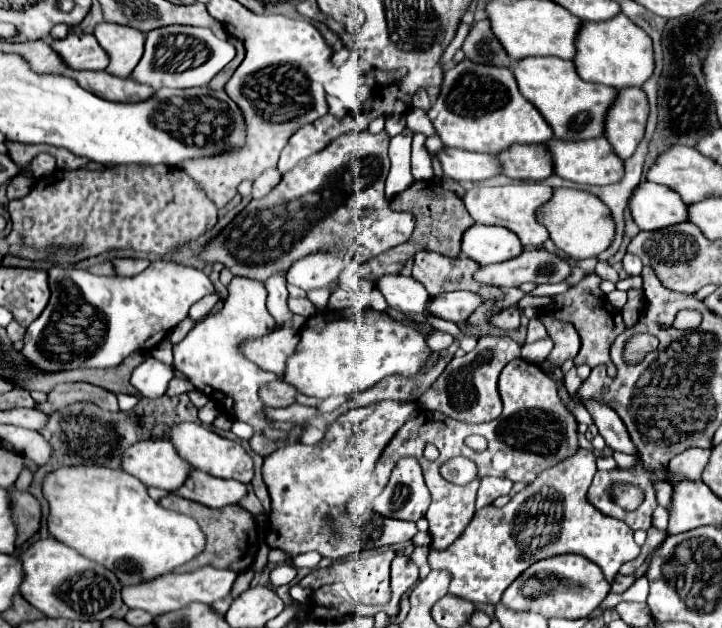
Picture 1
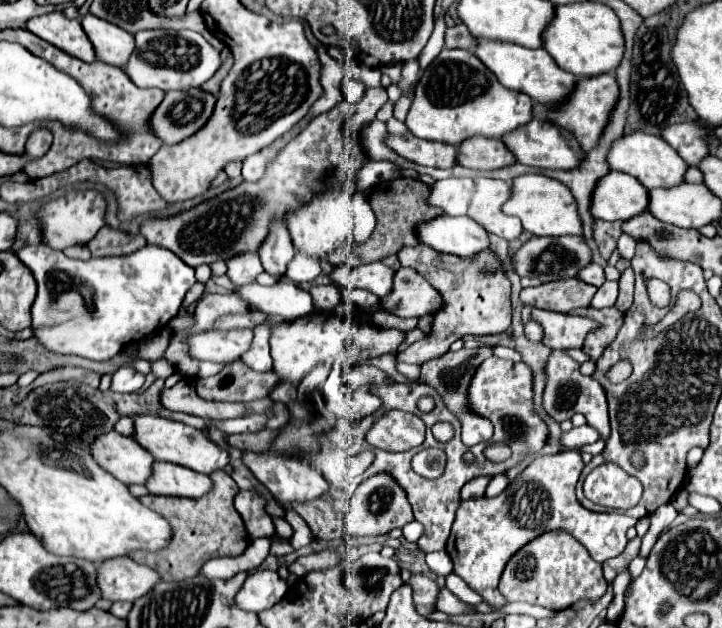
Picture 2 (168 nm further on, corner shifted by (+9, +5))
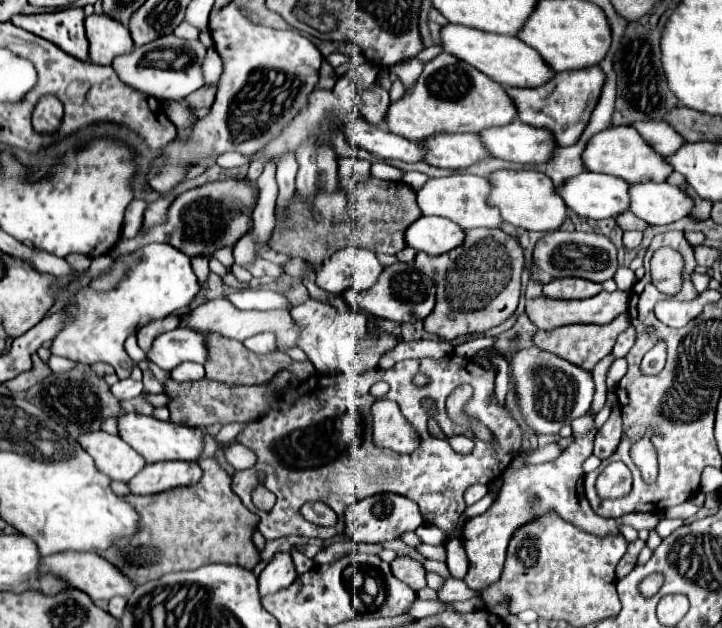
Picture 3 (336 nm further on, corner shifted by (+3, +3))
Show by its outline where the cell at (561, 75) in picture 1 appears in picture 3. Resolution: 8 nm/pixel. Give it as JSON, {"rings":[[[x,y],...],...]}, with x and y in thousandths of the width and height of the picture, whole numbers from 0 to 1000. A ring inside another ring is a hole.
{"rings":[[[618,38],[609,48],[609,64],[612,64],[615,83],[657,105],[659,111],[665,111],[668,118],[673,118],[676,124],[681,124],[684,131],[695,137],[737,140],[737,137],[748,137],[759,131],[759,124],[770,118],[767,111],[759,111],[759,105],[753,105],[753,96],[748,96],[748,86],[742,86],[742,80],[720,67],[715,57],[679,54],[679,51],[657,48],[657,45],[637,41],[637,38]]]}

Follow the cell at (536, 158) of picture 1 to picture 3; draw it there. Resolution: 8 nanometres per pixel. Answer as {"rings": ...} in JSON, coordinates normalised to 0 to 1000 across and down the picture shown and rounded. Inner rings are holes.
{"rings":[[[601,213],[582,229],[590,239],[590,261],[620,271],[640,271],[662,255],[679,252],[670,232],[665,232],[662,213]]]}

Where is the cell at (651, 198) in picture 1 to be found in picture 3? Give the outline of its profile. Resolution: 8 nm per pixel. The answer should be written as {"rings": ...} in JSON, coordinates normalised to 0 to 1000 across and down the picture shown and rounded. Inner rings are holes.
{"rings":[[[803,274],[792,283],[784,283],[776,296],[770,296],[770,309],[781,318],[787,334],[809,347],[850,347],[853,341],[870,334],[870,293],[861,283],[831,277],[831,274]]]}

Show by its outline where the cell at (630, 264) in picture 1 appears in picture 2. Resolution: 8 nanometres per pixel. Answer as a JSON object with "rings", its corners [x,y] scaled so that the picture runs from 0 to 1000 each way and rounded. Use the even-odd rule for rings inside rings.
{"rings":[[[861,373],[861,376],[856,379],[856,401],[859,401],[859,408],[861,408],[864,414],[875,414],[878,398],[881,398],[881,385],[878,385],[878,379]]]}

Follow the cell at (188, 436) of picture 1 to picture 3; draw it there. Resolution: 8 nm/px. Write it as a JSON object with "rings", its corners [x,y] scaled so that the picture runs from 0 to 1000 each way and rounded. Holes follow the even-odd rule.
{"rings":[[[191,656],[169,659],[163,666],[163,694],[180,707],[205,739],[222,732],[274,732],[280,720],[280,688],[274,682],[244,678],[238,672],[224,672],[213,662],[199,662]]]}

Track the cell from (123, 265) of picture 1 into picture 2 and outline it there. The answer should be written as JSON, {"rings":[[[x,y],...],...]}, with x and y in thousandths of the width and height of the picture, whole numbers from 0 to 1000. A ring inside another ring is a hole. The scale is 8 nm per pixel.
{"rings":[[[144,360],[125,385],[122,395],[127,408],[177,408],[202,392],[199,376],[180,376]]]}

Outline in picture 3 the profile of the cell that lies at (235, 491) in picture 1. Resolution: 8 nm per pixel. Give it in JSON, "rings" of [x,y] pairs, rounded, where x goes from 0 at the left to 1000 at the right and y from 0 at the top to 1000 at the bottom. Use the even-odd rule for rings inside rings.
{"rings":[[[235,732],[202,739],[180,768],[180,787],[216,787],[244,774],[271,771],[280,758],[274,736],[260,732]]]}

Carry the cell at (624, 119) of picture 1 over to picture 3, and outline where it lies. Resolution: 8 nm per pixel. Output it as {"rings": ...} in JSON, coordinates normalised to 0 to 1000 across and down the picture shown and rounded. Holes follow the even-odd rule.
{"rings":[[[817,105],[809,111],[787,111],[781,118],[770,118],[756,134],[742,140],[701,140],[701,150],[709,156],[720,194],[762,207],[770,232],[792,232],[814,197],[814,188],[828,162],[834,134],[837,115],[831,111],[831,105]]]}

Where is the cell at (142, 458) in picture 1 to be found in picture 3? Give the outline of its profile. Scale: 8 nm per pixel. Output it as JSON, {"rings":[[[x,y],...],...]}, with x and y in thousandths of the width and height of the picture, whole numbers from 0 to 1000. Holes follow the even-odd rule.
{"rings":[[[136,685],[111,691],[108,704],[130,729],[133,745],[155,764],[177,768],[202,742],[199,729],[194,729],[194,723],[188,723],[166,694]]]}

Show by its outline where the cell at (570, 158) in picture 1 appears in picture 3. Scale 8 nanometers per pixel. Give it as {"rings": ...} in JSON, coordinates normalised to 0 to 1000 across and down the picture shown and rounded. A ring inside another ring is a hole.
{"rings":[[[709,191],[701,201],[668,207],[665,226],[681,252],[717,258],[717,261],[748,261],[762,255],[770,229],[759,207],[726,201],[720,191]]]}

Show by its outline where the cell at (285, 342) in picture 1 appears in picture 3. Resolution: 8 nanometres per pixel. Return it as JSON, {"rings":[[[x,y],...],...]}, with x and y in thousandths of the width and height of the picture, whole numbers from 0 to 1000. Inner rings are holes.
{"rings":[[[244,522],[216,535],[202,567],[222,586],[235,592],[238,586],[244,586],[258,573],[283,580],[288,570],[288,557],[283,548],[283,535],[260,522]]]}

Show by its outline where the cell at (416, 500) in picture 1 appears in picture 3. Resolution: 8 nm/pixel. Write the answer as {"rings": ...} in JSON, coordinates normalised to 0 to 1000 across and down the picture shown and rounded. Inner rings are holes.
{"rings":[[[543,783],[518,787],[518,790],[510,790],[510,793],[488,803],[479,812],[476,831],[479,831],[476,850],[490,863],[535,863],[535,860],[546,860],[557,847],[576,844],[579,838],[587,834],[576,799],[571,799],[568,793],[557,793],[554,787],[543,787]]]}

